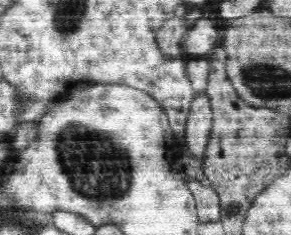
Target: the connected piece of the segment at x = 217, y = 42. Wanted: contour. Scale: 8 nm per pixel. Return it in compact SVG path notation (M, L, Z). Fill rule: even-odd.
M213 18L198 19L193 27L189 27L182 38L181 49L183 53L197 57L217 57L223 63L228 59L223 44L223 28L217 27Z

